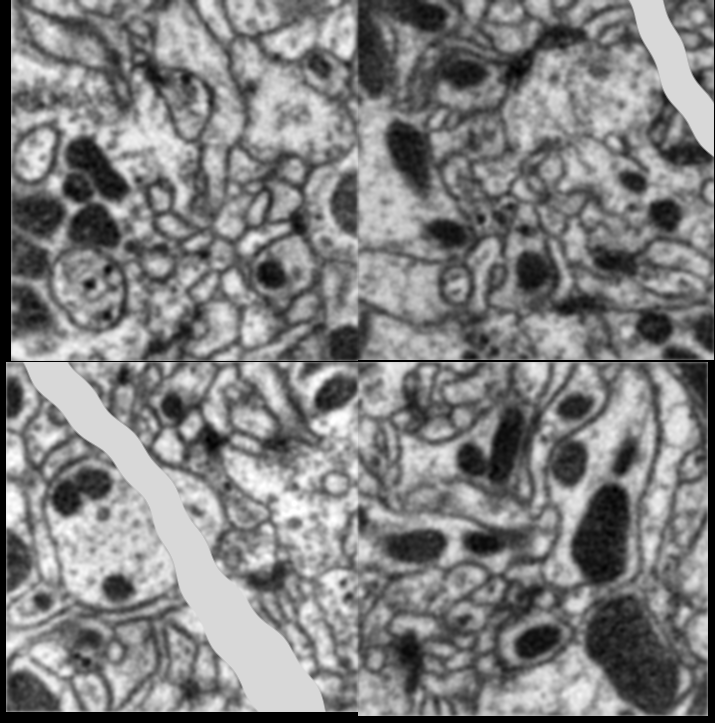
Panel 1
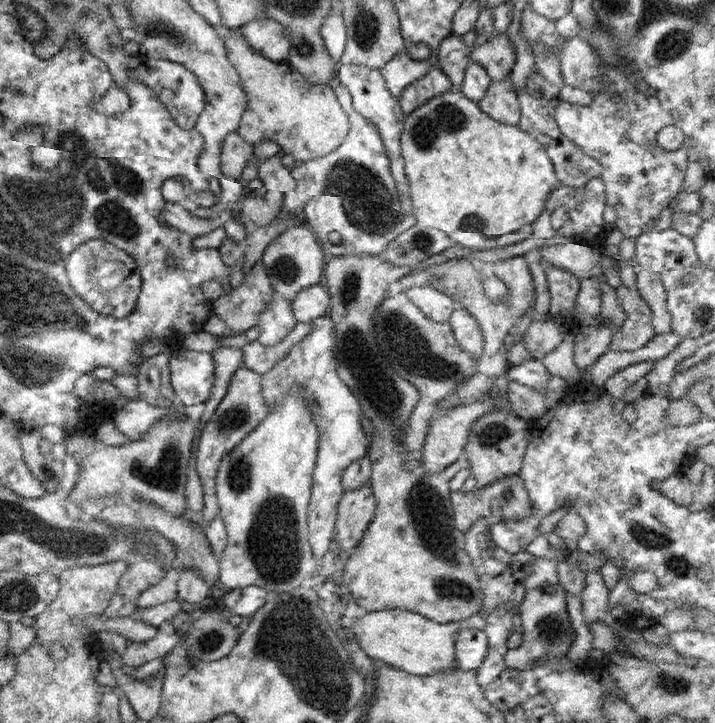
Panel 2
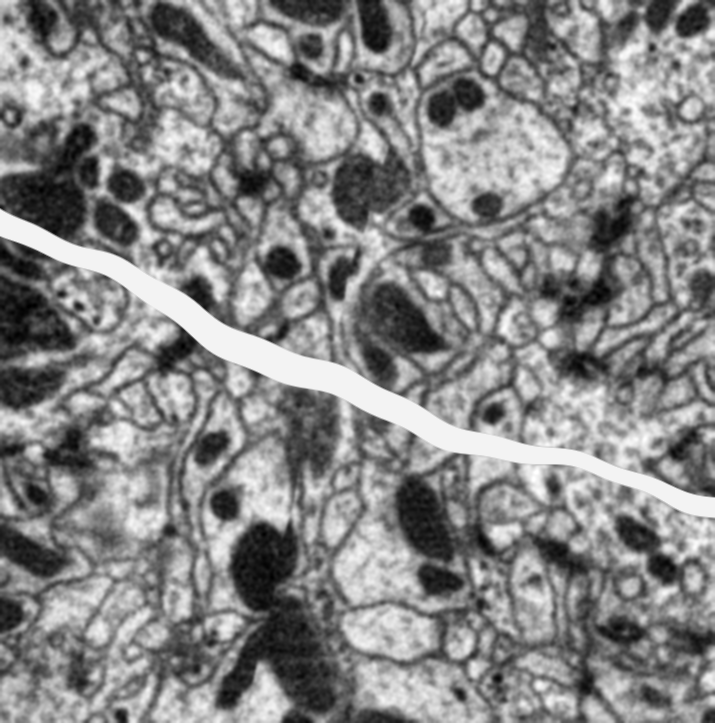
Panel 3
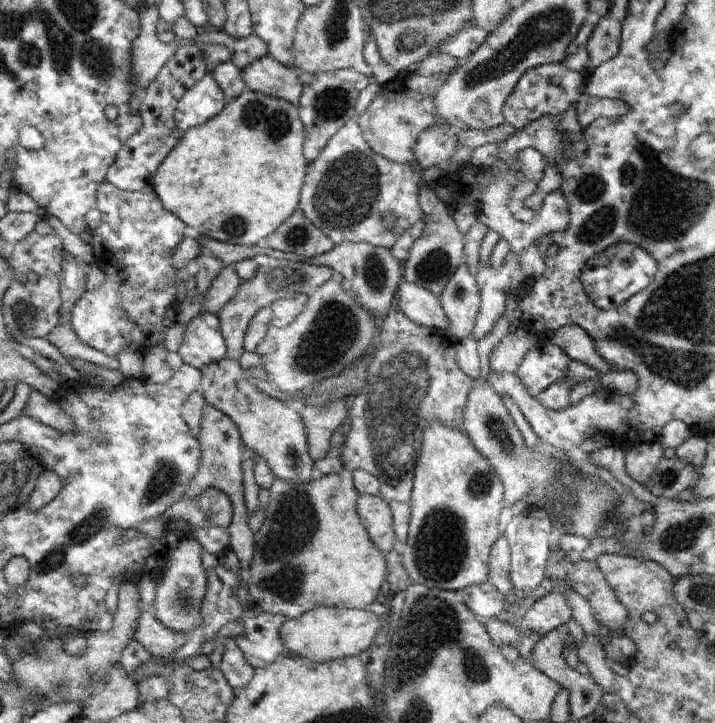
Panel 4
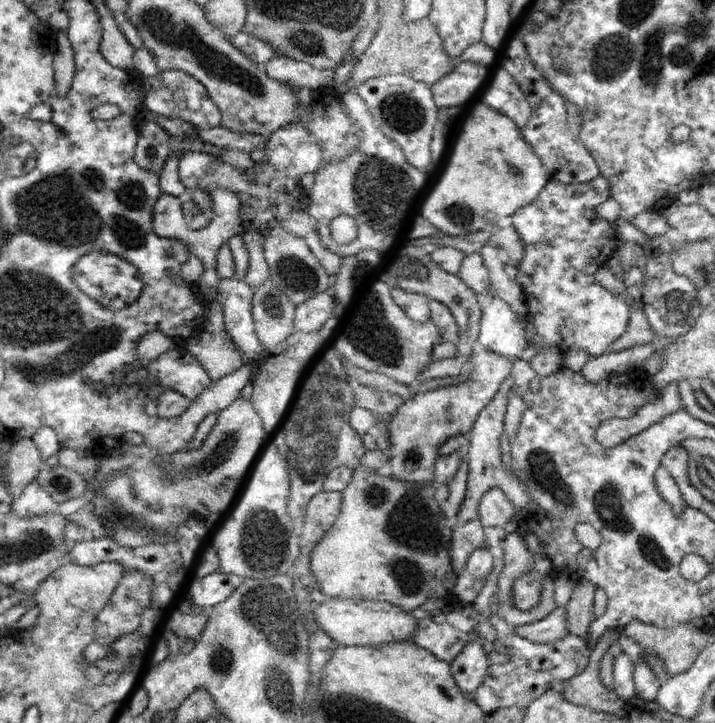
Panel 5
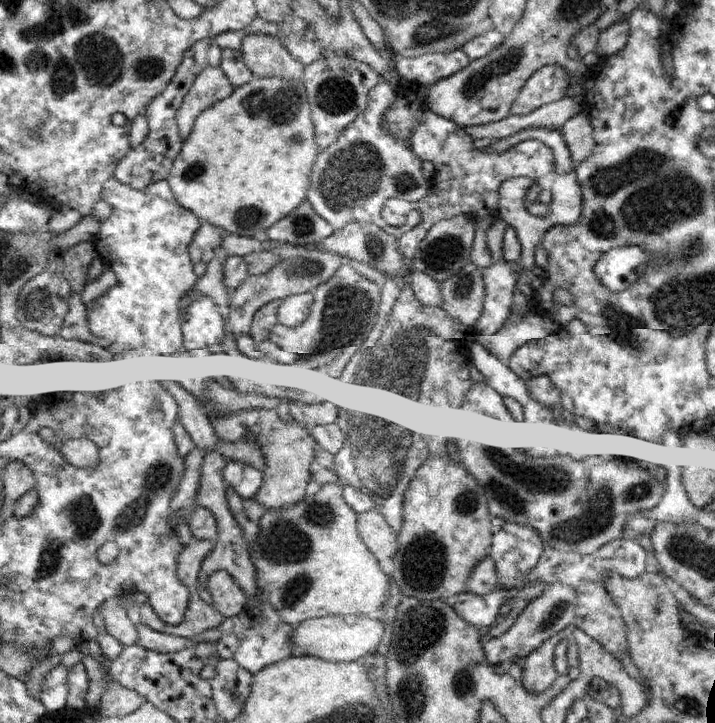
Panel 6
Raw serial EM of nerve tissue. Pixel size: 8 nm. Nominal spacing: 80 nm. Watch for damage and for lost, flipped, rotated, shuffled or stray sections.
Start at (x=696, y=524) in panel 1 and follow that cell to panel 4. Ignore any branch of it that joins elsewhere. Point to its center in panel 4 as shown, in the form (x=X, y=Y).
(x=375, y=516)

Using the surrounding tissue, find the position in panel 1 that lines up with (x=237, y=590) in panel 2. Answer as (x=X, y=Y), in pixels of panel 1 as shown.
(x=565, y=590)

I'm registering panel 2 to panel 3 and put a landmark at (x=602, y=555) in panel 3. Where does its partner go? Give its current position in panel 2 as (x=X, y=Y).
(x=614, y=554)

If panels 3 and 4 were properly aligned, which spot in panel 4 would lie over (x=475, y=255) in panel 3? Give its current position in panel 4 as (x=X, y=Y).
(x=246, y=276)

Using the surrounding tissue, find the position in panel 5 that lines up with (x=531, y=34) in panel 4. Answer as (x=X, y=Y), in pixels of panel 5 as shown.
(x=190, y=38)

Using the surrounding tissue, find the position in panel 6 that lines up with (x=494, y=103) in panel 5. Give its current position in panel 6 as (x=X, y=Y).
(x=212, y=103)

